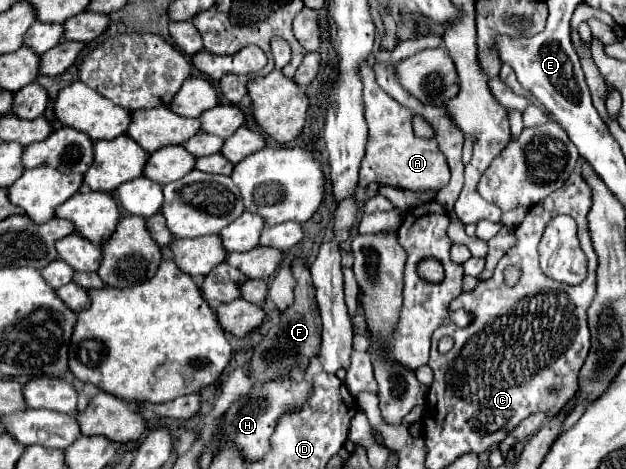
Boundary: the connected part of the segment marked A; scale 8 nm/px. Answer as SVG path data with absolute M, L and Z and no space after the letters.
M362 62L358 66L358 76L364 84L364 116L368 124L368 144L359 170L358 185L366 186L370 182L388 184L406 190L440 190L450 180L450 168L446 156L438 148L434 138L424 140L416 138L410 126L412 112L400 106L394 98L390 98L374 78L374 70Z

